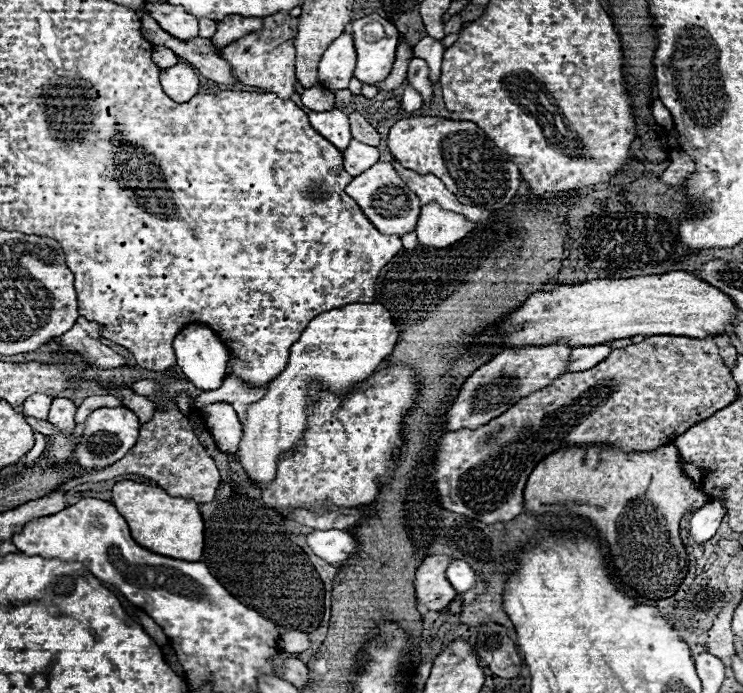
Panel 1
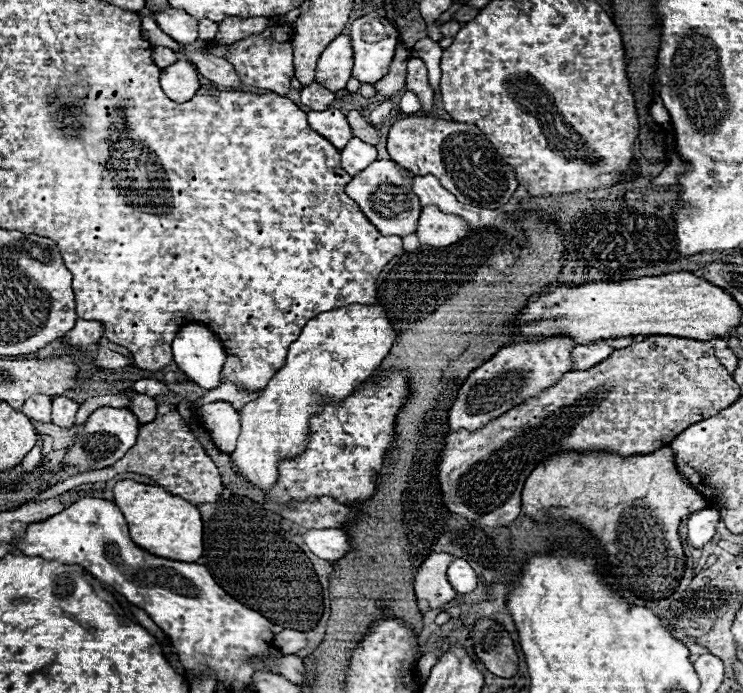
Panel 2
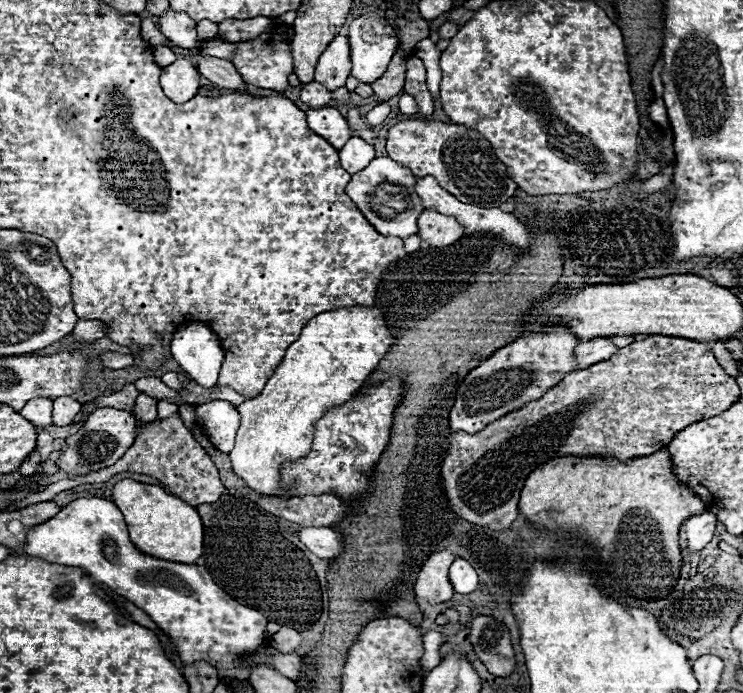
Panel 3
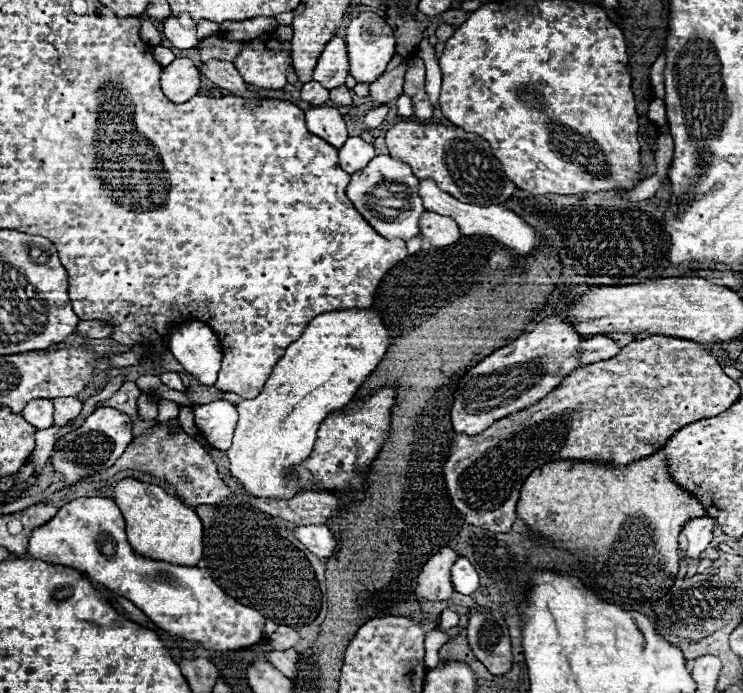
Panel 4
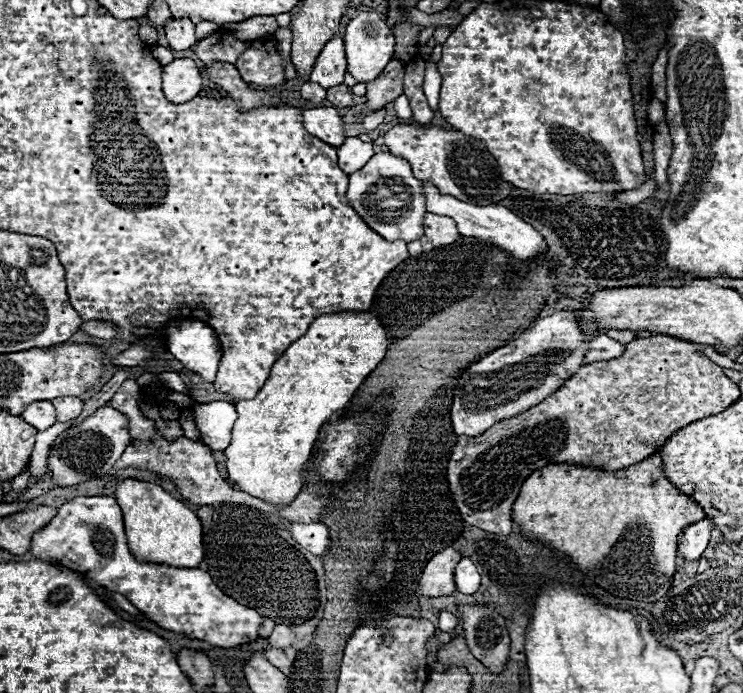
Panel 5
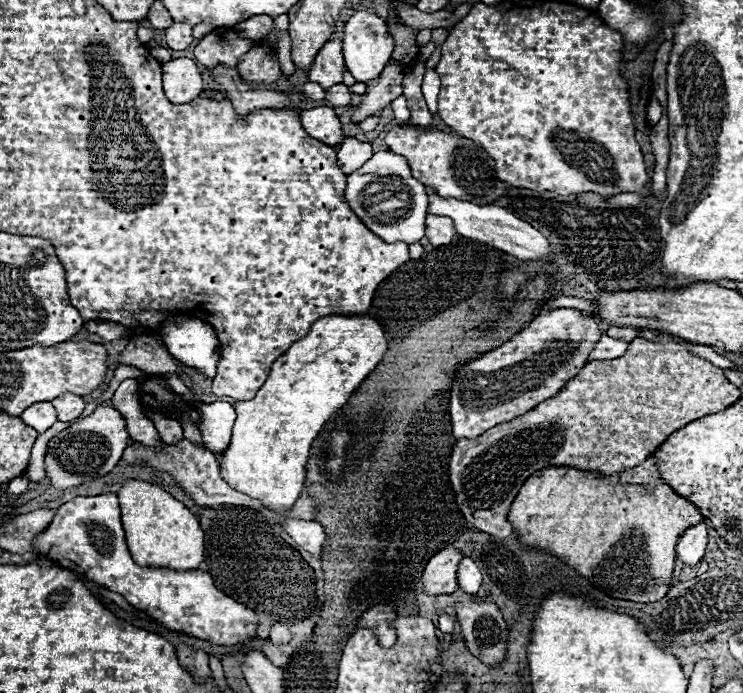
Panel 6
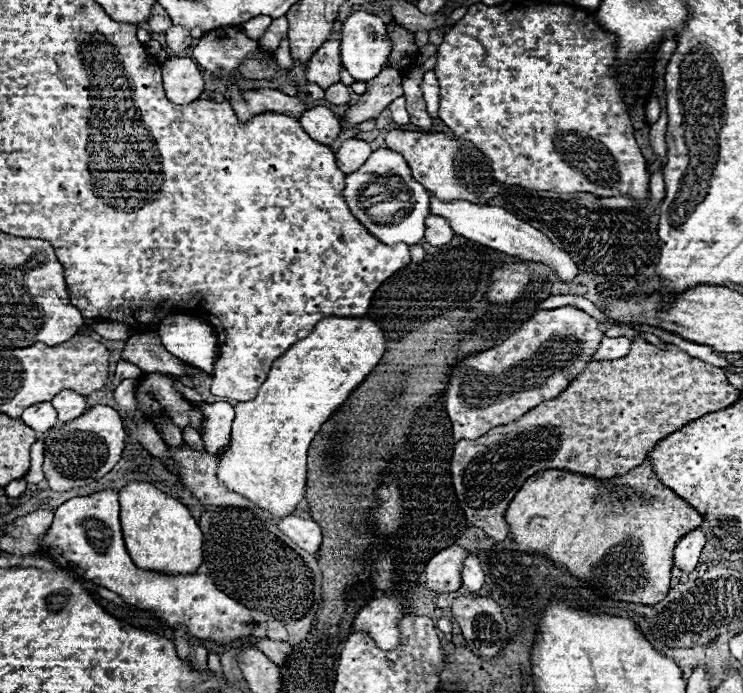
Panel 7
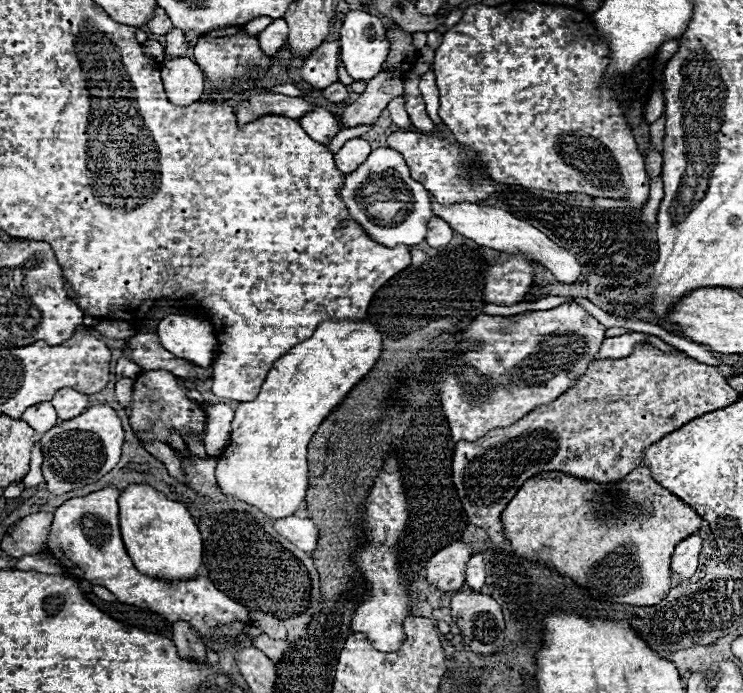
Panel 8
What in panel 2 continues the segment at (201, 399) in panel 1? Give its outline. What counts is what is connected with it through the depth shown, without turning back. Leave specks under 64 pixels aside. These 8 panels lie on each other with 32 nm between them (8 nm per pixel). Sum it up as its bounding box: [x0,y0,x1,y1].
[194,382,260,412]

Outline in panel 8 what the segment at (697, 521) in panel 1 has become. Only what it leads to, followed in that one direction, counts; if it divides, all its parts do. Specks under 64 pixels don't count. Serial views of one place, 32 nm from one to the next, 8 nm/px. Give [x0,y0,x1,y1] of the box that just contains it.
[670,532,702,580]

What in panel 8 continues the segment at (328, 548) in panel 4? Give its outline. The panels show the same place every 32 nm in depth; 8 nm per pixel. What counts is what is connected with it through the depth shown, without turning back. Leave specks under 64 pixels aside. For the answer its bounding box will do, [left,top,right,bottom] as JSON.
[274,516,318,552]

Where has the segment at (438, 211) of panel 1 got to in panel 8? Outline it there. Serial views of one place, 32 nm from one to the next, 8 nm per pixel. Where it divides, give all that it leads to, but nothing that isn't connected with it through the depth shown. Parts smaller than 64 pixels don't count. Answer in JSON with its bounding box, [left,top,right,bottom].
[426,216,454,248]

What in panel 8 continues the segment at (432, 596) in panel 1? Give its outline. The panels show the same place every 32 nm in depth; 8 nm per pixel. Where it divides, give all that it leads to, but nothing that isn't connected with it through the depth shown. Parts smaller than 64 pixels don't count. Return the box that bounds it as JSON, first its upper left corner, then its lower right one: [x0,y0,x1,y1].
[426,542,472,592]

